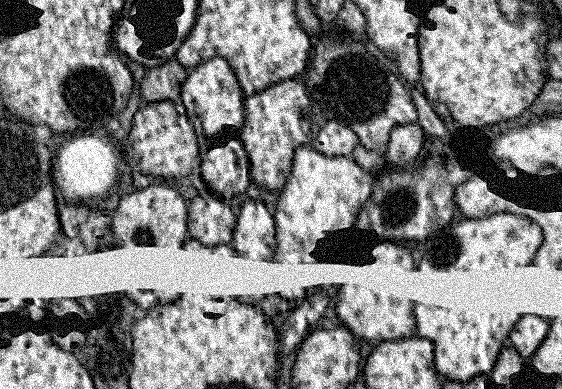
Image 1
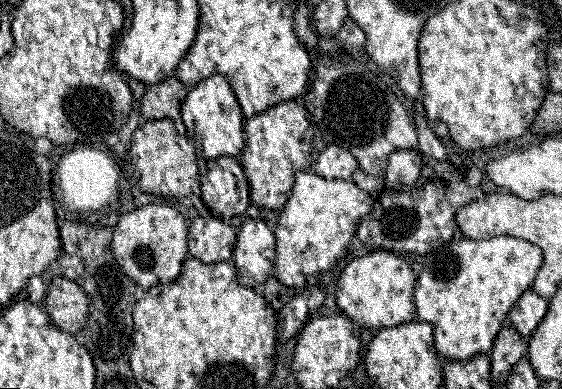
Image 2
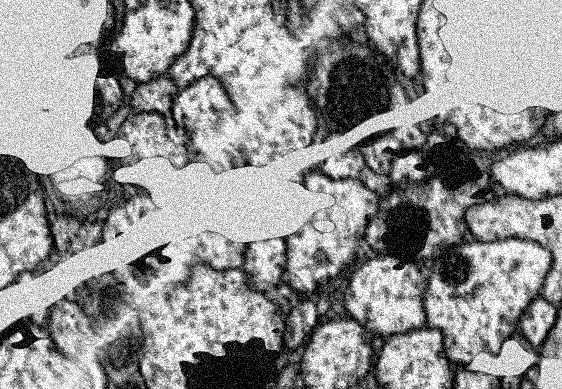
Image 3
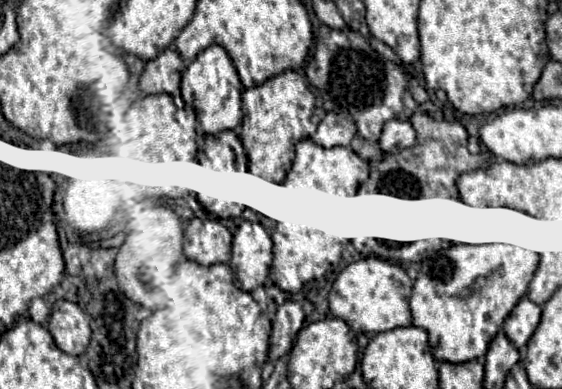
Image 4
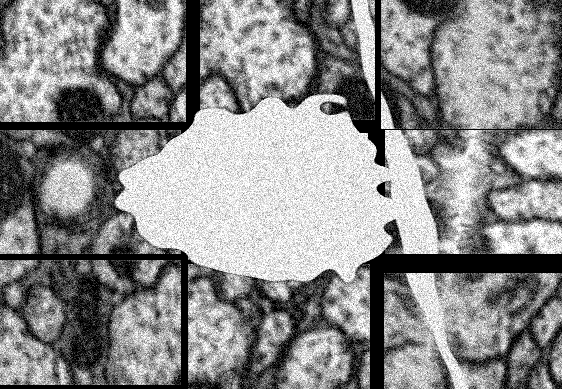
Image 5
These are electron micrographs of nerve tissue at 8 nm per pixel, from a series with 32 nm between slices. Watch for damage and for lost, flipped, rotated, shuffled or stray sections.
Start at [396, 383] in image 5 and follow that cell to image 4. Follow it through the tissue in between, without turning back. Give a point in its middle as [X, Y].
[398, 365]

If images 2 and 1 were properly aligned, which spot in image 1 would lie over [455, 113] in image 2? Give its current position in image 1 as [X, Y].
[455, 95]

